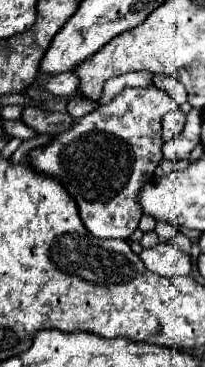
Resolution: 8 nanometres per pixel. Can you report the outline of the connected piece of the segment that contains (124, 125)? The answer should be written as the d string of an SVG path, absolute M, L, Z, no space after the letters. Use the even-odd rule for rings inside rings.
M125 88L107 106L79 118L67 132L33 148L25 164L35 172L55 178L75 200L85 228L97 238L131 238L139 226L139 194L163 160L161 118L177 104L167 92L149 88Z

